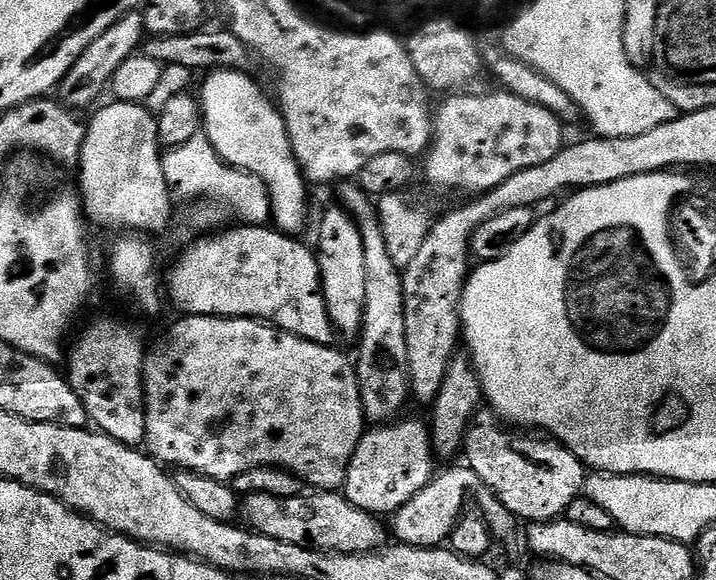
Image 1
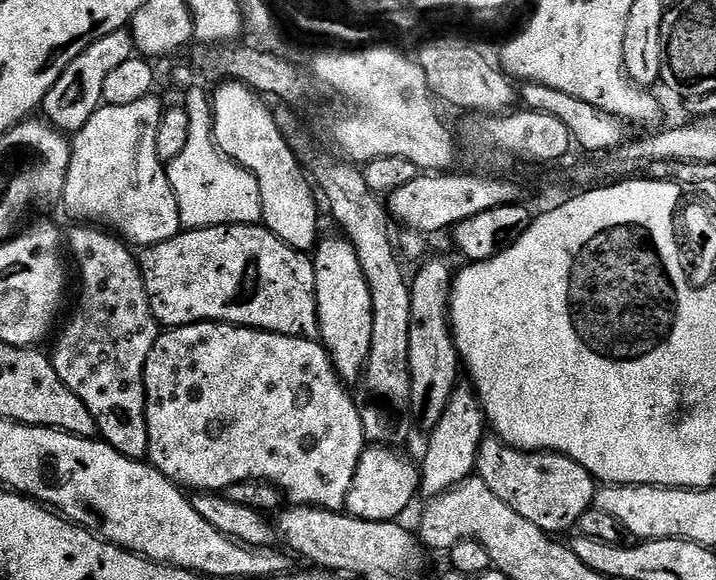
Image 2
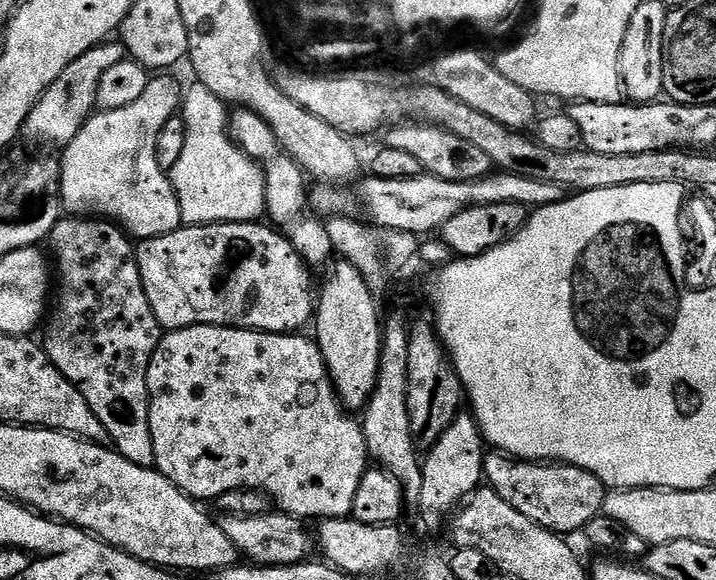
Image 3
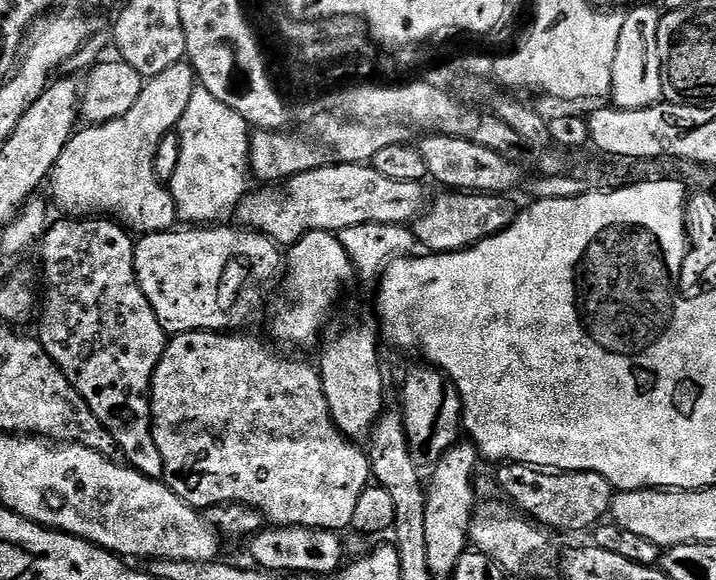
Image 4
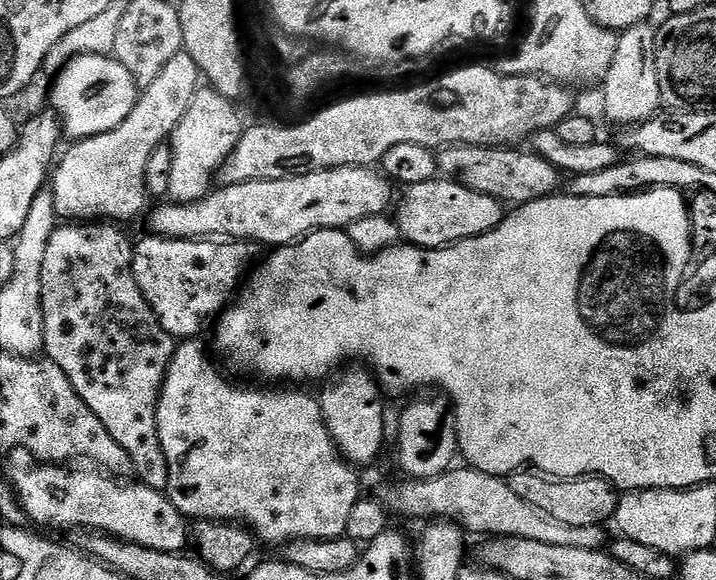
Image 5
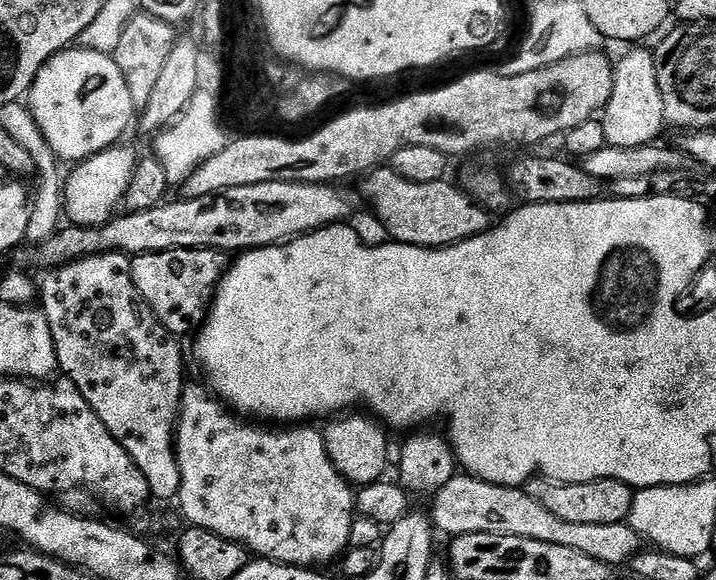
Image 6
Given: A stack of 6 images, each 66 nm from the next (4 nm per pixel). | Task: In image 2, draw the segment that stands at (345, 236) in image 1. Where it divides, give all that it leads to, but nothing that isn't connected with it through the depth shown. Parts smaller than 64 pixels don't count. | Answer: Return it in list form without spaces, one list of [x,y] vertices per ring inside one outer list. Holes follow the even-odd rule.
[[[325,235],[314,249],[316,321],[320,323],[319,339],[332,357],[332,365],[341,380],[359,381],[370,354],[370,338],[374,338],[370,286],[366,282],[366,274],[362,274],[362,262],[358,262],[355,246],[343,235],[335,235]]]

